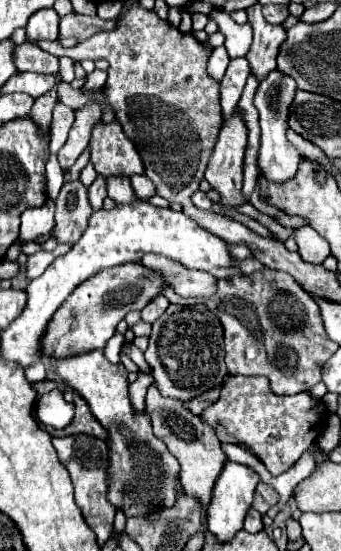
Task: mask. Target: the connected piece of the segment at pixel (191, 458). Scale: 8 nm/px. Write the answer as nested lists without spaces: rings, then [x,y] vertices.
[[[156,385],[148,387],[148,395],[146,395],[146,411],[152,419],[152,427],[154,427],[154,435],[158,435],[170,449],[170,453],[180,461],[180,481],[182,481],[182,489],[188,495],[194,495],[202,507],[206,509],[214,491],[214,483],[218,479],[218,475],[222,473],[222,467],[226,465],[228,457],[220,447],[218,437],[214,435],[214,429],[210,429],[210,425],[202,423],[202,419],[198,415],[192,415],[182,401],[170,399],[170,397],[162,397]]]

